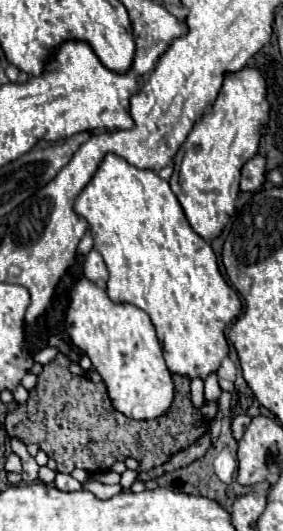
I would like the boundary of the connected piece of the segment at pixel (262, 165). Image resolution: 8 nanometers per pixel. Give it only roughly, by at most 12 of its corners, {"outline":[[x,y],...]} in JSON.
{"outline":[[258,153],[242,169],[242,191],[266,181],[266,157]]}

